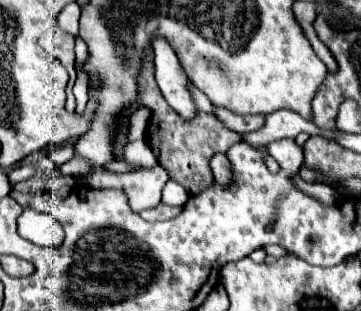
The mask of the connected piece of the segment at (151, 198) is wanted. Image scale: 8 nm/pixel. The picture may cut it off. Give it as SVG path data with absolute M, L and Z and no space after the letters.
M155 166L151 170L141 172L109 172L95 170L85 176L75 178L79 184L89 184L93 188L121 188L131 204L133 212L141 212L147 208L155 208L161 202L161 188L169 180L167 170Z

